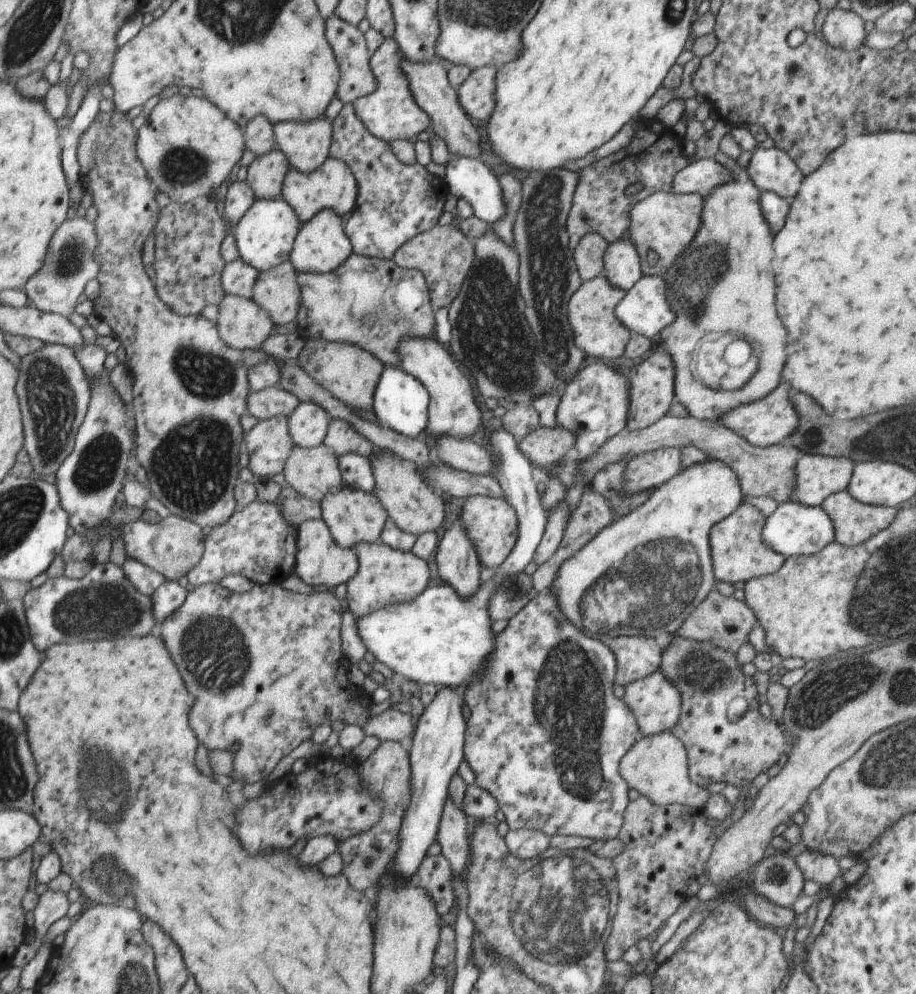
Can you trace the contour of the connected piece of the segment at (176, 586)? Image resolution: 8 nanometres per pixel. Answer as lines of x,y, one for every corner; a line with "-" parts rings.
165,581
151,597
155,620
162,624
185,604
188,592
177,581

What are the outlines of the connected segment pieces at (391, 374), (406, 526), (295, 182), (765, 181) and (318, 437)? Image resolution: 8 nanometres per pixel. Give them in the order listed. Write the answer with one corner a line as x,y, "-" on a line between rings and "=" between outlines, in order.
384,366
373,389
371,409
379,424
403,436
415,438
423,432
427,422
428,398
428,392
425,392
420,380
407,374
400,367
=
373,451
376,453
369,456
374,480
372,493
387,509
388,518
403,532
415,536
434,531
446,519
440,495
437,495
417,474
411,462
394,455
391,451
=
330,156
319,169
309,174
291,168
284,180
282,196
297,211
303,224
323,209
332,208
342,216
353,213
353,179
352,168
345,161
=
755,147
745,168
760,194
773,193
791,201
804,178
796,161
778,147
=
300,401
288,417
290,433
296,445
313,448
322,445
328,437
333,418
328,410
315,401

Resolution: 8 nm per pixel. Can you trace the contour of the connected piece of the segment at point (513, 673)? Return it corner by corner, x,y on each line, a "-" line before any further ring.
547,591
537,593
507,620
505,627
493,639
492,653
484,660
486,665
480,670
480,675
472,678
464,692
468,704
469,720
467,740
464,744
464,755
469,768
474,774
474,783
486,790
495,800
498,809
503,813
509,829
531,829
543,832
549,837
553,835
589,837
599,841
615,839
622,825
622,818
627,806
628,785
619,773
619,764
623,756
637,740
636,717
628,706
609,692
609,684
613,686
613,674
616,674
616,657
598,640
593,640
574,627
559,612
556,598

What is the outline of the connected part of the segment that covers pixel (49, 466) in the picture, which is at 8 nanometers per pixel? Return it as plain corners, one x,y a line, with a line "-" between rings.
48,343
22,360
16,389
25,416
24,448
33,458
33,475
49,478
56,476
76,448
76,436
88,413
92,388
83,365
68,346

